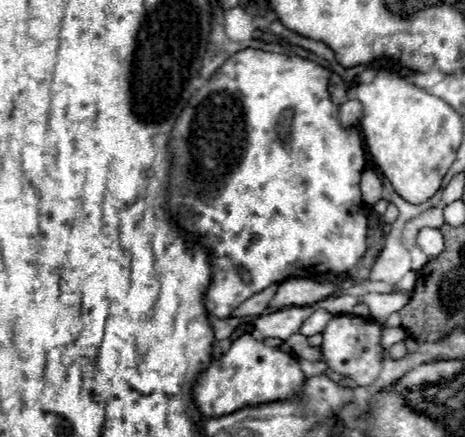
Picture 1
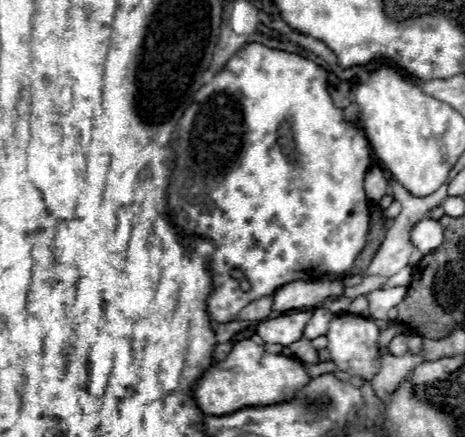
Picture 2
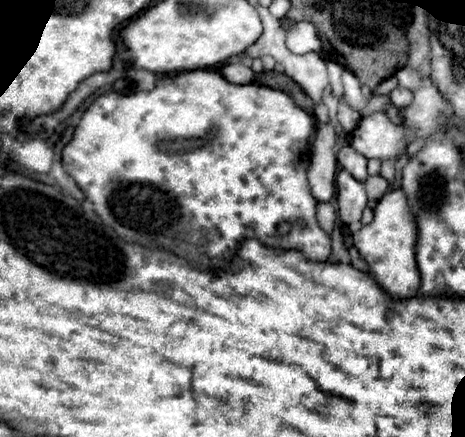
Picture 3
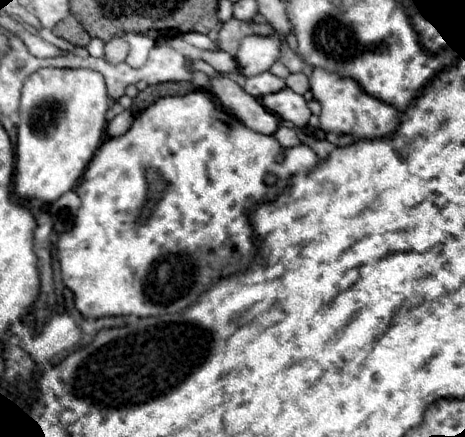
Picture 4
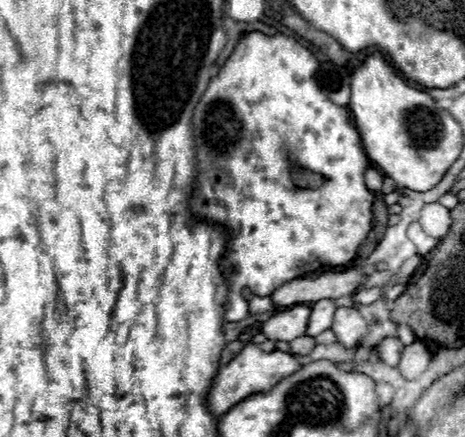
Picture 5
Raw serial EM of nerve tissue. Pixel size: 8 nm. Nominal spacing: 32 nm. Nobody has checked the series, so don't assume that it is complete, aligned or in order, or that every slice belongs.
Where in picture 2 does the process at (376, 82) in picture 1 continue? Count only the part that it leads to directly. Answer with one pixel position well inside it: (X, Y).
(418, 138)

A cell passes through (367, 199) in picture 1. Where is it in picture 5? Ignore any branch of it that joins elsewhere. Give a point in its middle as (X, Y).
(374, 180)

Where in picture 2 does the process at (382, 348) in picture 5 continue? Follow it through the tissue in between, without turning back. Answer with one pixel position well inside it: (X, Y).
(397, 347)

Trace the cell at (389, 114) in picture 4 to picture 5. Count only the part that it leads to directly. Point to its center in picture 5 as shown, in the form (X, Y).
(251, 372)

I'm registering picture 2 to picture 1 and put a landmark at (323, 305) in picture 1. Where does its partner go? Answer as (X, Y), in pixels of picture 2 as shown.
(322, 307)

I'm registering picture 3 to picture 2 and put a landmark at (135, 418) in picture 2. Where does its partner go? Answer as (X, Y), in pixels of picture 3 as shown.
(401, 364)

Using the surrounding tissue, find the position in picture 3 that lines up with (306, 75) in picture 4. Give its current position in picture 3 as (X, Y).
(386, 188)

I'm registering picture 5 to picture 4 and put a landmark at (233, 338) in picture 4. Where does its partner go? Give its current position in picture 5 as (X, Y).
(138, 147)

